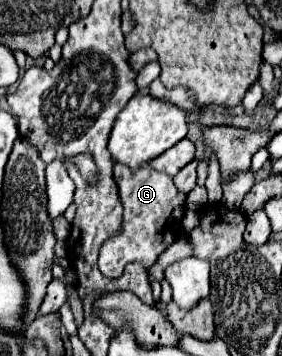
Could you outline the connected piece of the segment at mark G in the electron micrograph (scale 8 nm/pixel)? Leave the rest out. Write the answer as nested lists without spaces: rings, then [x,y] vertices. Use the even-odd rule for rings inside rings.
[[[115,165],[113,175],[119,189],[119,199],[125,209],[125,225],[115,239],[109,239],[109,243],[101,247],[99,269],[103,275],[115,279],[131,261],[139,261],[145,269],[151,269],[159,255],[175,243],[177,227],[181,227],[183,221],[187,195],[177,189],[173,177],[155,171],[151,165],[143,165],[137,173],[129,171],[125,165]]]

